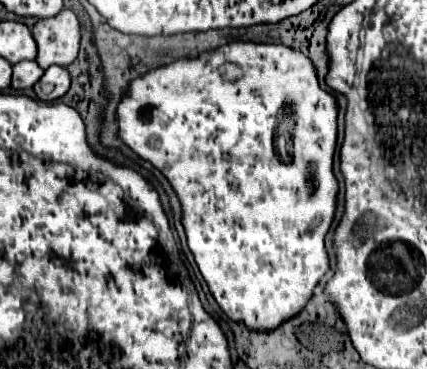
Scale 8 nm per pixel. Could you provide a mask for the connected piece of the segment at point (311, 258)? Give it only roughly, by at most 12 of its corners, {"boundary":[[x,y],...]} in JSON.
{"boundary":[[231,42],[133,80],[123,142],[231,320],[329,268],[335,98]]}

